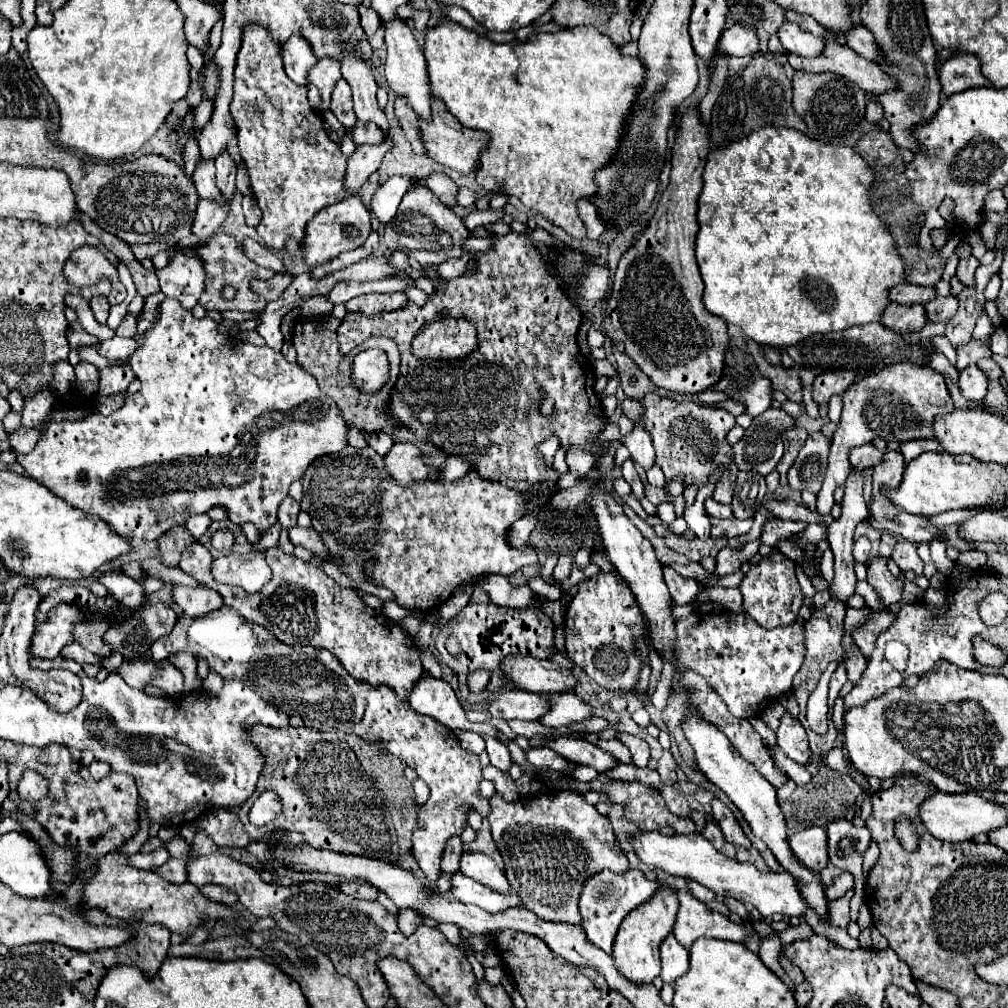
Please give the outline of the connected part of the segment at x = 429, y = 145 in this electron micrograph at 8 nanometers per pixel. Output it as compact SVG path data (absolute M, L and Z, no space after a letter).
M433 98L431 100L431 112L433 116L429 120L417 120L417 128L425 146L425 152L429 158L433 158L435 162L449 166L457 172L473 172L479 168L479 156L481 156L481 148L487 146L489 134L481 132L481 130L473 130L473 128L465 128L461 122L457 122L457 118L445 108L443 100Z

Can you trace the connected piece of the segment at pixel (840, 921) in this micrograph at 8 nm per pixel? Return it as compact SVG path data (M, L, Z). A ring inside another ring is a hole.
M850 890L839 900L831 900L829 902L829 924L831 926L839 926L839 928L847 928L851 922L850 916L850 900L854 895L854 890Z

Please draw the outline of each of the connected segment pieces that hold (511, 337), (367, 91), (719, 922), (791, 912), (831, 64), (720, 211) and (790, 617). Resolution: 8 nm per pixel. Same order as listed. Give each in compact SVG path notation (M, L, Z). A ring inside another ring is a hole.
M509 232L505 236L495 236L495 246L489 252L481 252L473 256L479 264L477 274L465 274L455 280L447 280L445 292L435 292L429 296L423 308L415 304L407 304L397 312L383 312L375 316L363 314L347 314L343 324L337 330L341 352L351 352L371 336L383 336L397 342L401 352L401 374L391 392L389 414L399 420L405 428L413 432L423 432L427 440L451 452L455 456L469 458L471 466L487 478L501 484L509 484L517 488L529 508L529 498L537 492L549 492L555 488L557 472L545 466L541 454L537 454L535 444L547 440L557 434L561 446L565 448L591 448L597 440L597 434L605 430L607 418L601 408L601 400L595 394L595 372L591 368L589 358L585 358L577 346L577 330L581 324L581 314L575 304L563 294L559 282L547 272L545 260L531 246L529 238L517 232ZM439 310L447 310L445 316L467 318L477 326L479 348L465 360L457 362L437 362L437 360L415 360L411 354L411 342L415 332L433 320L439 320ZM539 392L547 392L553 398L555 408L551 416L543 416L539 412L541 400Z
M345 50L343 60L341 60L341 74L351 86L353 108L355 108L357 118L361 122L377 124L377 128L381 128L381 132L385 132L385 136L389 136L389 122L375 100L377 82L371 76L369 64L363 58L353 56L351 50Z
M677 890L677 898L679 898L679 912L673 926L673 936L685 948L689 948L693 940L701 936L745 942L745 938L753 934L753 928L749 924L733 924L727 916L709 910L687 890Z
M637 830L631 834L631 846L635 856L647 864L651 870L661 870L671 876L679 876L685 880L699 882L701 886L713 890L715 894L731 896L739 902L753 904L763 918L781 914L781 916L803 916L803 912L809 908L807 902L801 898L795 878L787 872L759 872L753 868L753 864L735 862L721 852L713 848L709 840L705 840L701 834L687 834L687 836L665 836L657 830Z
M827 42L827 48L817 58L803 58L789 54L789 64L793 70L805 70L813 74L821 72L833 72L839 76L845 76L847 80L853 80L867 96L879 96L883 92L889 92L897 88L897 82L881 70L881 66L857 56L847 46Z
M761 128L749 136L733 142L727 148L709 154L709 162L703 174L703 190L699 196L699 234L697 234L697 264L701 268L701 278L705 282L703 304L709 312L723 318L727 324L739 326L747 338L769 344L775 348L789 348L791 344L801 342L805 336L823 334L833 330L845 330L849 326L879 322L889 300L889 290L905 282L905 262L897 250L897 244L889 232L889 226L871 206L871 188L875 182L873 168L851 148L851 146L831 146L813 138L807 138L803 132L789 128Z
M783 556L769 562L761 560L757 566L751 566L739 584L739 590L743 594L745 612L767 630L791 624L797 618L799 608L803 606L803 592L795 578L795 562Z

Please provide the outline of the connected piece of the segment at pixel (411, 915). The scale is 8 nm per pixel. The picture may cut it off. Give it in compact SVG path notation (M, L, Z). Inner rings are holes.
M401 910L399 912L399 928L403 934L413 934L415 928L421 924L423 916L413 912L413 910Z

